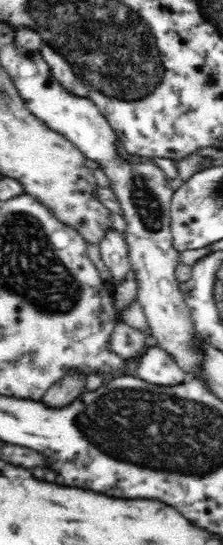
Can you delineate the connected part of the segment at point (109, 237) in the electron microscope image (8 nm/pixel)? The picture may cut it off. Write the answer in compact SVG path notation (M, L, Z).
M112 229L106 232L98 244L102 262L110 270L113 282L121 283L126 278L128 270L132 269L126 239L117 230Z

